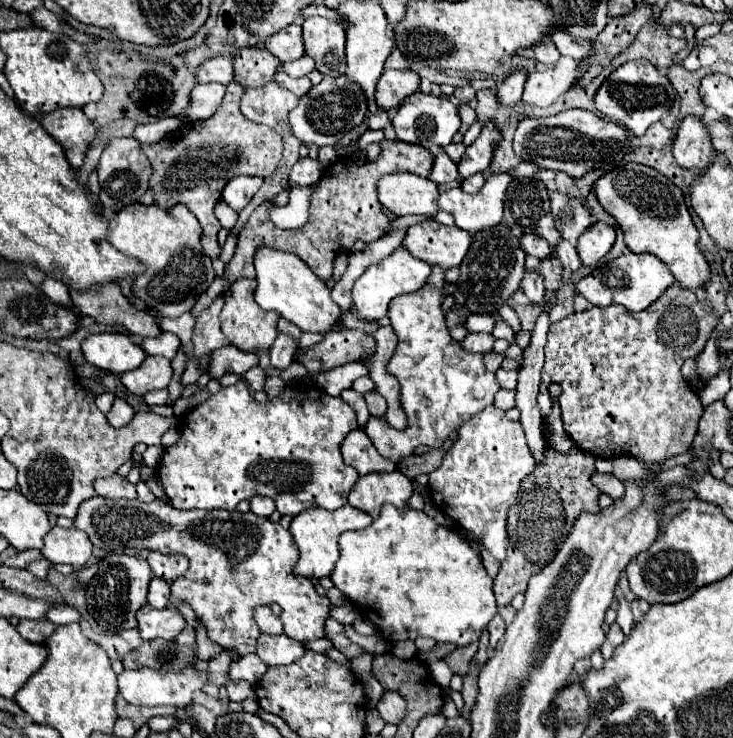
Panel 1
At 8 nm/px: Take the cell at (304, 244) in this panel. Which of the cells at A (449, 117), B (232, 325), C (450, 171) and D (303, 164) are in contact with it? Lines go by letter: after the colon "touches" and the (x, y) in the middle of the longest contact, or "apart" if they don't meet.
A: touches (412, 142)
B: touches (241, 278)
C: touches (432, 167)
D: touches (319, 178)

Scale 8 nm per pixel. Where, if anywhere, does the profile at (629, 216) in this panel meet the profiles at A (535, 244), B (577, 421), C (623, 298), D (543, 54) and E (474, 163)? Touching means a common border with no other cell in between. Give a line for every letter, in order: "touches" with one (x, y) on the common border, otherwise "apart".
A: apart
B: touches (685, 286)
C: touches (659, 259)
D: apart
E: apart

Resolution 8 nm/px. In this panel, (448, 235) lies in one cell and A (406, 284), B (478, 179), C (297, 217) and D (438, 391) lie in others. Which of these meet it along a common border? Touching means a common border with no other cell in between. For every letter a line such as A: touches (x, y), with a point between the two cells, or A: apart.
A: touches (415, 256)
B: apart
C: apart
D: touches (440, 267)

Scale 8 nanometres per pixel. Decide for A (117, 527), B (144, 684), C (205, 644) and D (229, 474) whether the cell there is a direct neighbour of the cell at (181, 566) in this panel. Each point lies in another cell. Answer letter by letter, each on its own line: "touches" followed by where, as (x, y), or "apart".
A: touches (175, 553)
B: apart
C: apart
D: apart

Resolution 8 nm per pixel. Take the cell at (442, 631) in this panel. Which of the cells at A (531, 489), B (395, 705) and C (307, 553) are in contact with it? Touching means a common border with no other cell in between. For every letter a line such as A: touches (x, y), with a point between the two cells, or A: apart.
A: touches (494, 593)
B: apart
C: touches (339, 544)

